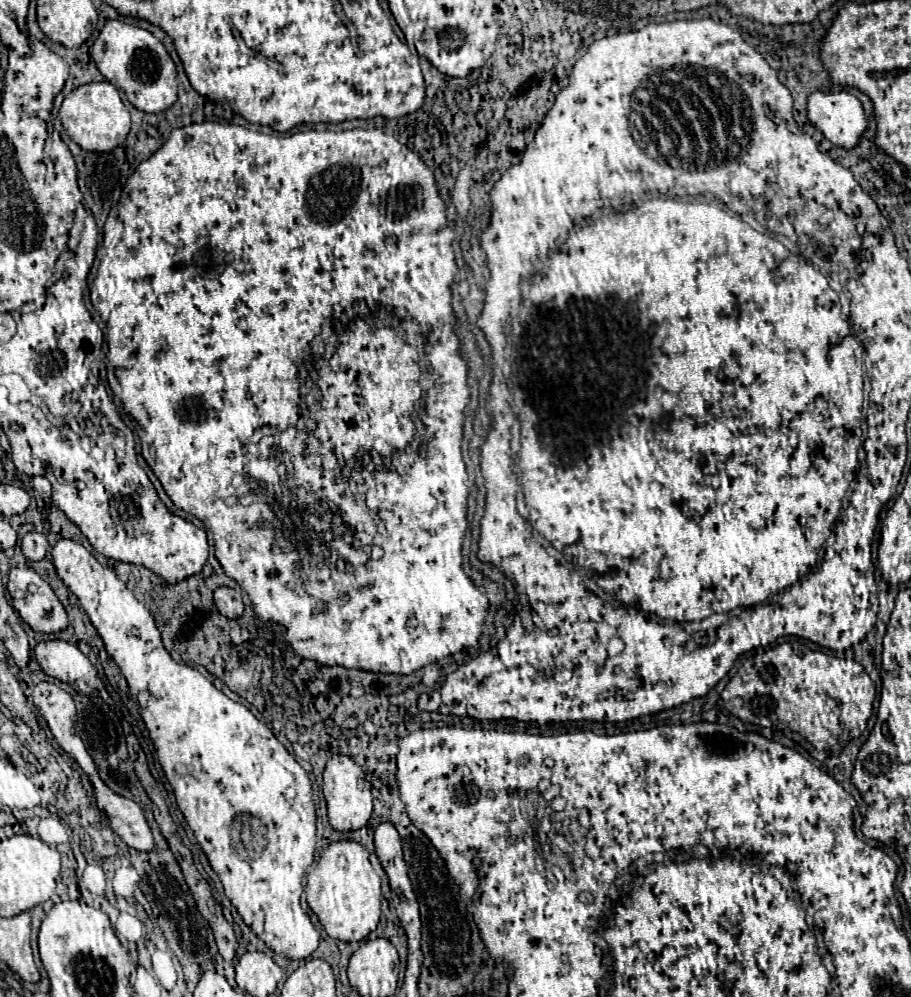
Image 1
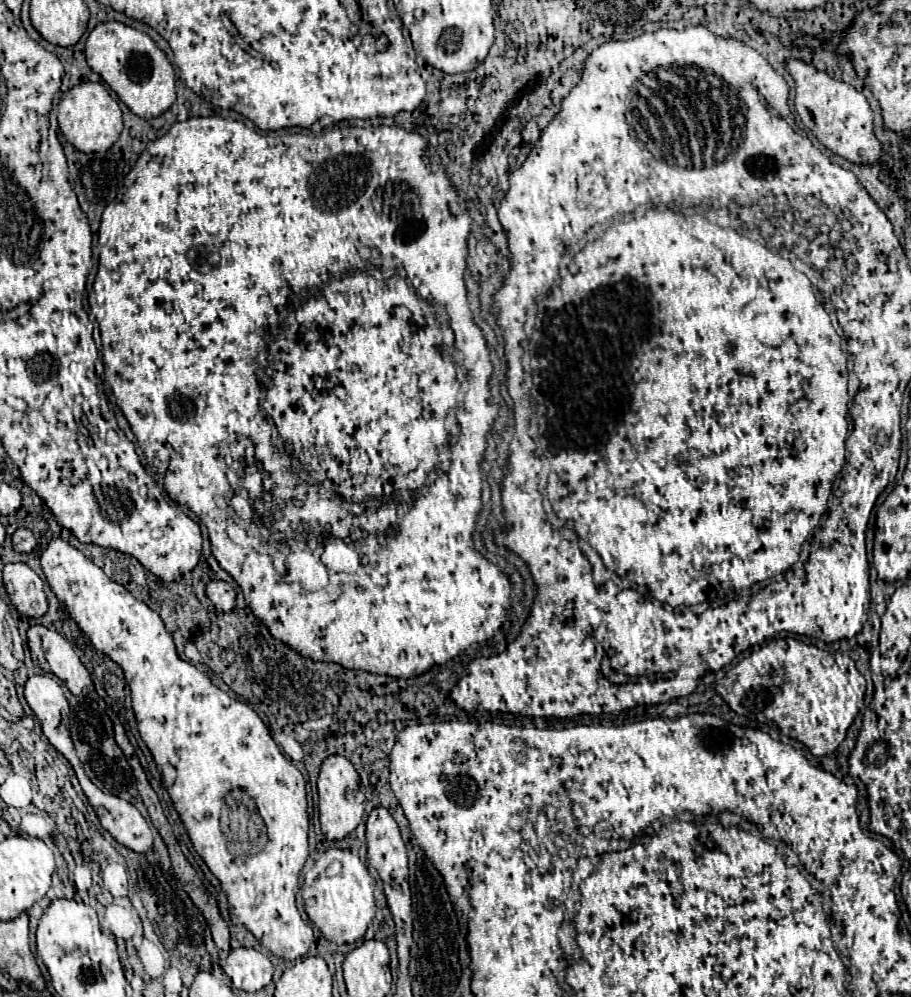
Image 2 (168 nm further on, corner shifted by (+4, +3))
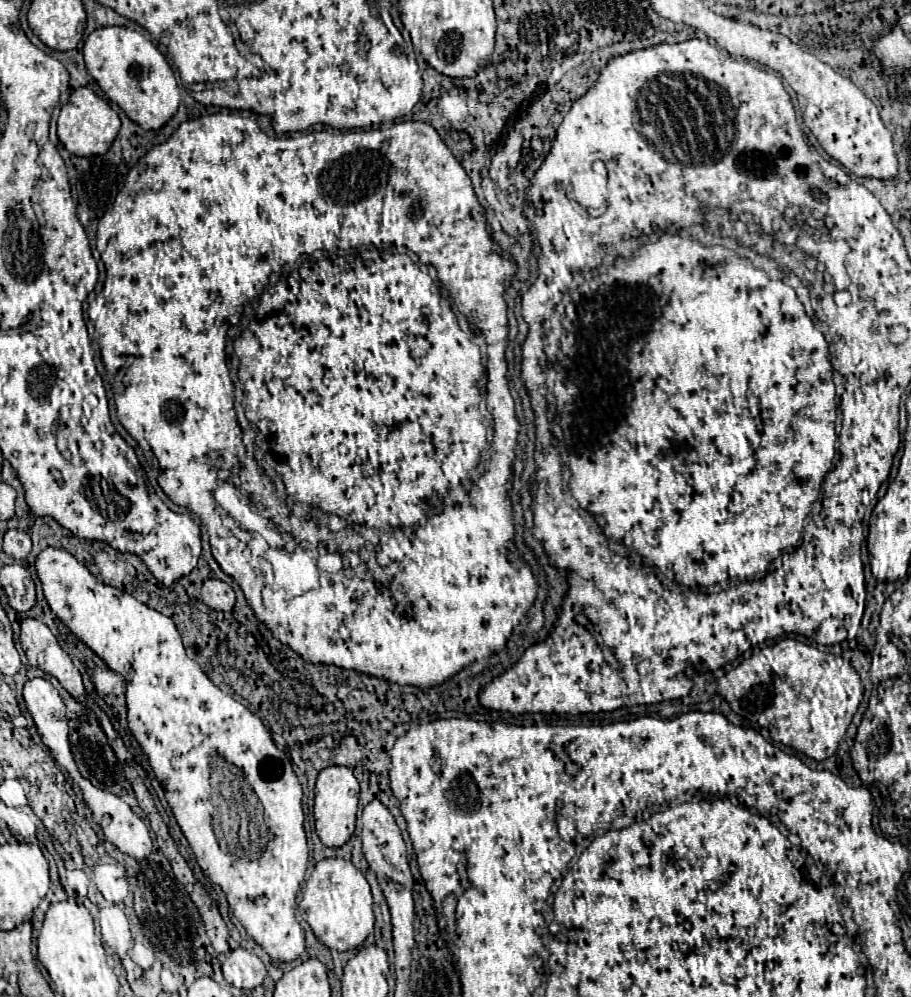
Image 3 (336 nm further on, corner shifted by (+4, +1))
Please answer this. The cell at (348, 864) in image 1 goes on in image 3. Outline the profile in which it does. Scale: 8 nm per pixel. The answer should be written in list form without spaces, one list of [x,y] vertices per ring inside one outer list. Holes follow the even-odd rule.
[[[324,858],[316,862],[314,872],[302,888],[298,902],[302,918],[314,930],[314,936],[328,948],[344,952],[362,946],[366,936],[374,930],[372,892],[364,874],[344,858]]]

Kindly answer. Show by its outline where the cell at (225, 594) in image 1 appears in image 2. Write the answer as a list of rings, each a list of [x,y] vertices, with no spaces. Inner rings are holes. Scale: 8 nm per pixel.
[[[214,580],[206,586],[206,596],[210,598],[212,606],[216,610],[222,610],[222,612],[230,612],[234,606],[236,606],[236,592],[230,584],[222,582],[222,580]]]

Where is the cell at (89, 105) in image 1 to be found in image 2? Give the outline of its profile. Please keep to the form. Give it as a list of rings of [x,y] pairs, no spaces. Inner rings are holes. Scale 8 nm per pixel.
[[[82,82],[68,90],[58,104],[58,124],[64,138],[80,152],[106,152],[122,132],[122,110],[100,82]]]

